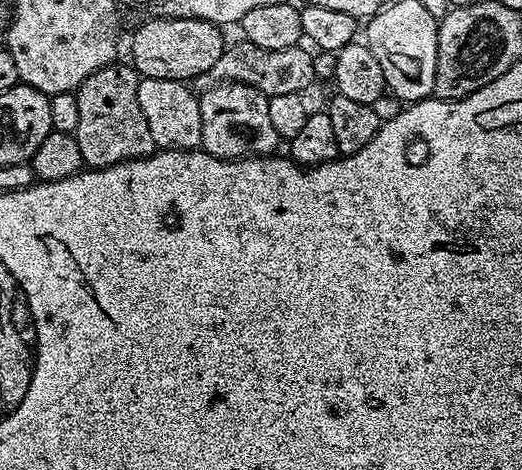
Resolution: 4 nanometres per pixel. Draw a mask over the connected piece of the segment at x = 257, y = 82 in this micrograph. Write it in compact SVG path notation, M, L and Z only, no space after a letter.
M238 41L224 46L221 57L217 57L217 65L209 72L215 81L243 83L246 87L257 89L268 97L281 93L303 93L310 83L316 82L313 73L313 55L306 46L290 47L289 49L261 49L246 41Z

